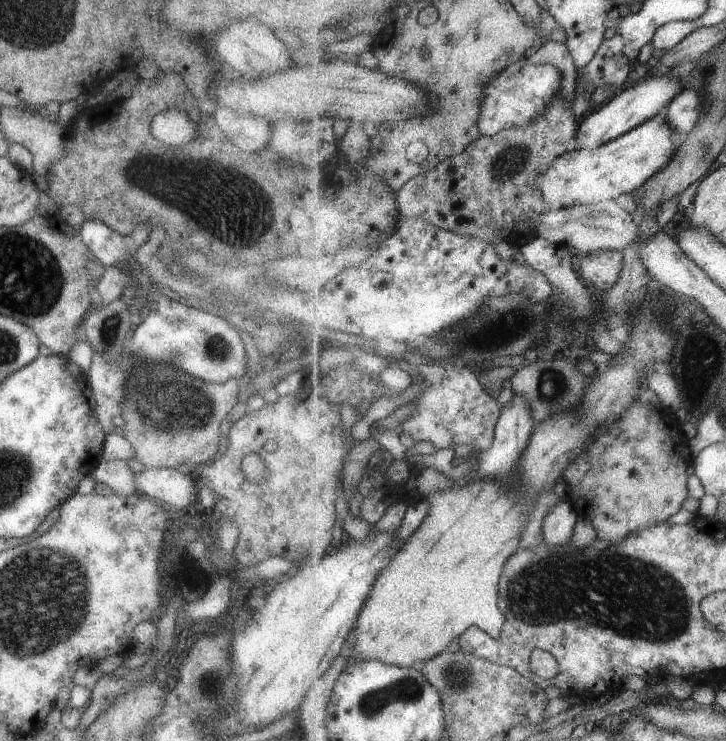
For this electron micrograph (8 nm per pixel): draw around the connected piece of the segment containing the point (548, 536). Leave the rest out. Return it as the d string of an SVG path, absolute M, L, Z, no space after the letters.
M572 500L560 501L545 517L545 540L551 545L570 543L578 516L579 509Z

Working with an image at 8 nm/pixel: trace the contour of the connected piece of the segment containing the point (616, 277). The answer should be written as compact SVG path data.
M608 249L591 253L583 259L580 273L585 282L591 282L603 291L614 288L623 277L625 252Z

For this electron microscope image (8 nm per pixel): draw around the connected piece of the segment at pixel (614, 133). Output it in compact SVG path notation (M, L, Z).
M657 70L652 78L630 89L617 92L609 101L581 119L580 134L577 135L574 146L588 150L598 150L623 134L634 130L637 126L658 117L664 106L670 100L678 97L688 86L676 74Z

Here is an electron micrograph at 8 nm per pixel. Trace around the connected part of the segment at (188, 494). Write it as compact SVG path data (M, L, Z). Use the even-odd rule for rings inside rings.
M147 467L135 474L135 487L138 494L158 498L182 513L189 504L198 502L201 488L195 474L184 474L178 469Z

